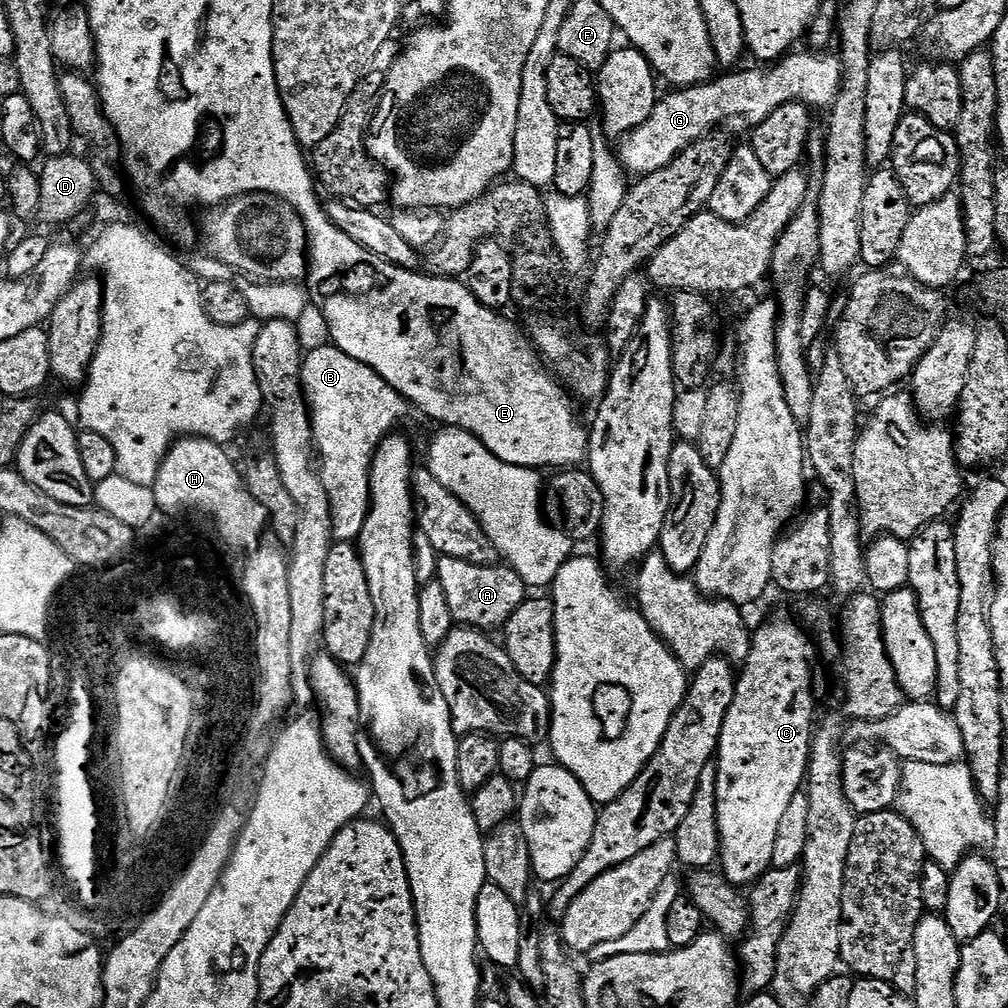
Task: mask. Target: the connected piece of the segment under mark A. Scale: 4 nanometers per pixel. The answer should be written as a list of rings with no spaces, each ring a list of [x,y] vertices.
[[[449,559],[443,565],[442,576],[444,574],[444,578],[442,578],[442,584],[448,591],[452,609],[455,612],[455,619],[461,625],[471,626],[481,630],[493,630],[492,628],[496,627],[496,629],[499,629],[508,623],[508,619],[512,617],[514,610],[518,610],[518,606],[524,603],[526,599],[526,585],[523,578],[511,566],[500,567],[491,564],[465,563],[463,560],[458,559]]]

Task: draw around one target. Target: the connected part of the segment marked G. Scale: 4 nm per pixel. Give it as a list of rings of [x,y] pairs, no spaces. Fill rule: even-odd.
[[[800,51],[789,53],[780,61],[765,67],[768,68],[766,70],[734,70],[704,84],[678,88],[668,96],[663,95],[650,118],[621,139],[618,156],[624,168],[636,176],[664,169],[690,145],[711,135],[718,124],[732,118],[745,118],[750,122],[749,125],[755,126],[765,121],[779,106],[792,101],[806,103],[817,109],[824,106],[830,108],[840,97],[843,88],[844,61],[839,55],[830,55],[830,52],[812,54]]]

